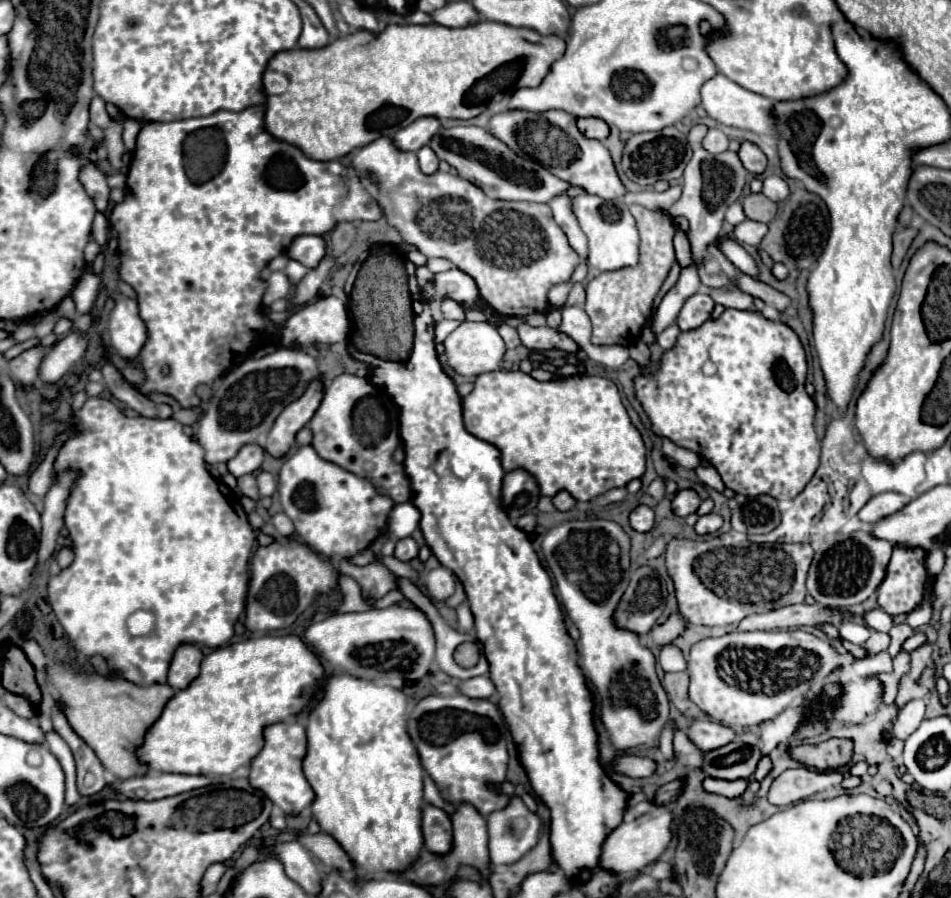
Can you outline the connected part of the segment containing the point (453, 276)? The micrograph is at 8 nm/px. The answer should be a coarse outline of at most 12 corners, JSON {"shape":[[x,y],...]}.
{"shape":[[457,267],[421,285],[427,303],[445,299],[483,311],[475,279]]}

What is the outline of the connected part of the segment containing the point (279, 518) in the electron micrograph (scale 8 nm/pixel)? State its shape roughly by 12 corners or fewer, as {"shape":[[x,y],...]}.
{"shape":[[285,513],[271,521],[281,537],[295,537],[295,527]]}

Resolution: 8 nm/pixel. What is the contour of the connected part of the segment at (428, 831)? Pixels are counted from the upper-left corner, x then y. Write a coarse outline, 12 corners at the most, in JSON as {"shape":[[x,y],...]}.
{"shape":[[423,807],[425,849],[445,855],[453,847],[451,817]]}

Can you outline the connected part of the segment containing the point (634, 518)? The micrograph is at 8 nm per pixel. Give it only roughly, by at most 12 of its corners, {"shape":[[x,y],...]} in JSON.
{"shape":[[639,505],[631,511],[631,527],[647,533],[653,527],[653,509]]}

